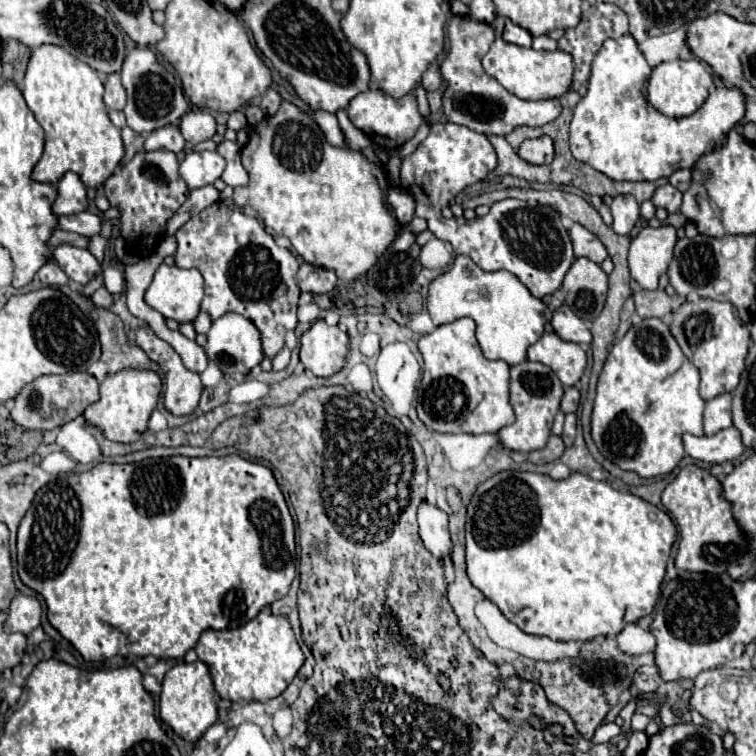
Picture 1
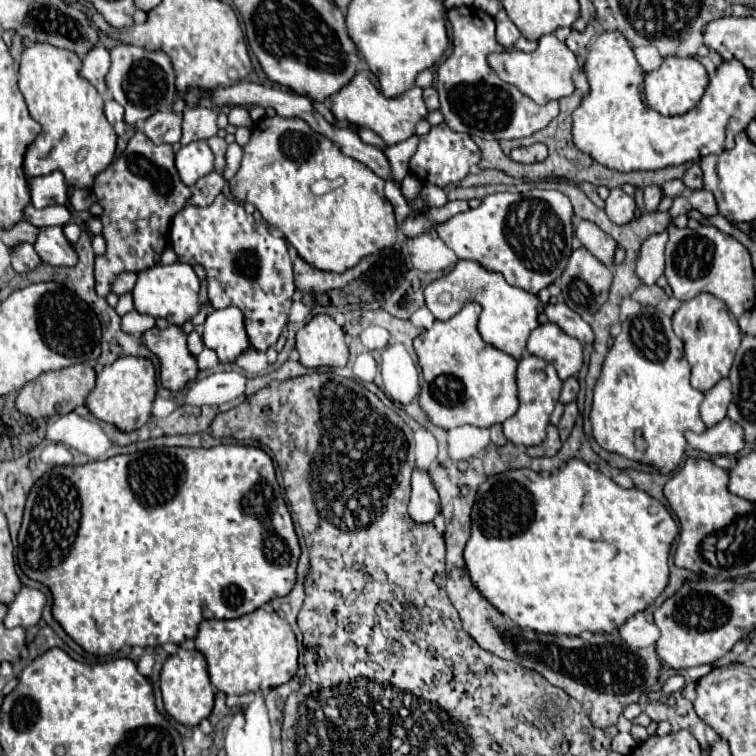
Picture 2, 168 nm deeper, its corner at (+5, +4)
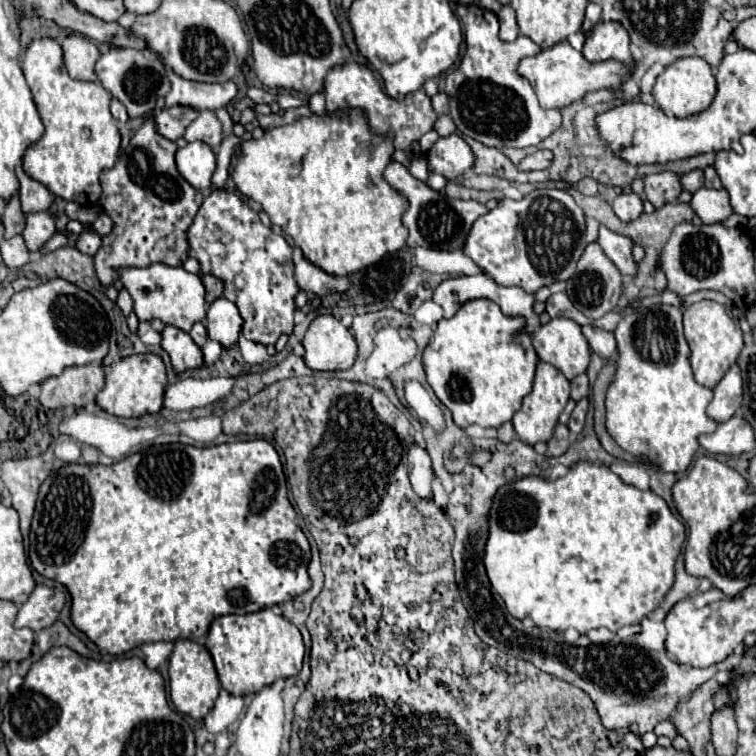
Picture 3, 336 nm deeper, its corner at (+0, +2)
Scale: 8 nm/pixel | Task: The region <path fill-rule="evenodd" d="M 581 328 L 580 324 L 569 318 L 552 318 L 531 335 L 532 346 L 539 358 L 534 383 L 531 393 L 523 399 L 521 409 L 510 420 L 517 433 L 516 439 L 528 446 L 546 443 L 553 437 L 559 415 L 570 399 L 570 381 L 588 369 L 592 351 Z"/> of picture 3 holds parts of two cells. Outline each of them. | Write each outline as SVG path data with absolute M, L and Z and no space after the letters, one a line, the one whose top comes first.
M552 318L531 335L539 361L553 364L569 381L586 372L592 353L581 328L569 318Z
M538 361L531 393L525 396L521 409L515 413L511 423L515 427L516 439L534 447L538 442L546 443L553 437L559 415L570 399L570 381L553 364Z

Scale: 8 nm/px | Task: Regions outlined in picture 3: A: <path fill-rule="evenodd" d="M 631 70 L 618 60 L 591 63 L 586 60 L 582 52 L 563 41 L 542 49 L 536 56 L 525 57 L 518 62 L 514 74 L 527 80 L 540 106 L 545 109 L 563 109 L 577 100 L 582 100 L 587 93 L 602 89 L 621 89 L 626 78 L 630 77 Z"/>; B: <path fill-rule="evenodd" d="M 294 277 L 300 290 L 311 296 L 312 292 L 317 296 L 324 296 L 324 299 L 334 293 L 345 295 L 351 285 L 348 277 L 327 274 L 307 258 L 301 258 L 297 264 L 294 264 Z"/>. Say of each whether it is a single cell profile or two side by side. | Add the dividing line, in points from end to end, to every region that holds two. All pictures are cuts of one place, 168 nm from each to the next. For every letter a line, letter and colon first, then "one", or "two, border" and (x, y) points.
A: one
B: one

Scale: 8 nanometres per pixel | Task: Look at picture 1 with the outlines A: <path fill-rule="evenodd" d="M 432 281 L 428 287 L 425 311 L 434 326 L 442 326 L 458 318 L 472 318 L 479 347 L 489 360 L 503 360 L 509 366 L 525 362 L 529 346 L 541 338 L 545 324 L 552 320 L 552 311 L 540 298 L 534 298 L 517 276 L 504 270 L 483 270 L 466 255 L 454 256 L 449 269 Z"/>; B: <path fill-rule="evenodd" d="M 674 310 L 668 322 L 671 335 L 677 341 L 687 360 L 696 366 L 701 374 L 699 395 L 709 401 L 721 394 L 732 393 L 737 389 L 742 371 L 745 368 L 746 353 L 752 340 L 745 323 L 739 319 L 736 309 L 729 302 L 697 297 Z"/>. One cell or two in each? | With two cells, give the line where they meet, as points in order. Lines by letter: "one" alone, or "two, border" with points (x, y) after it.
A: one
B: one

